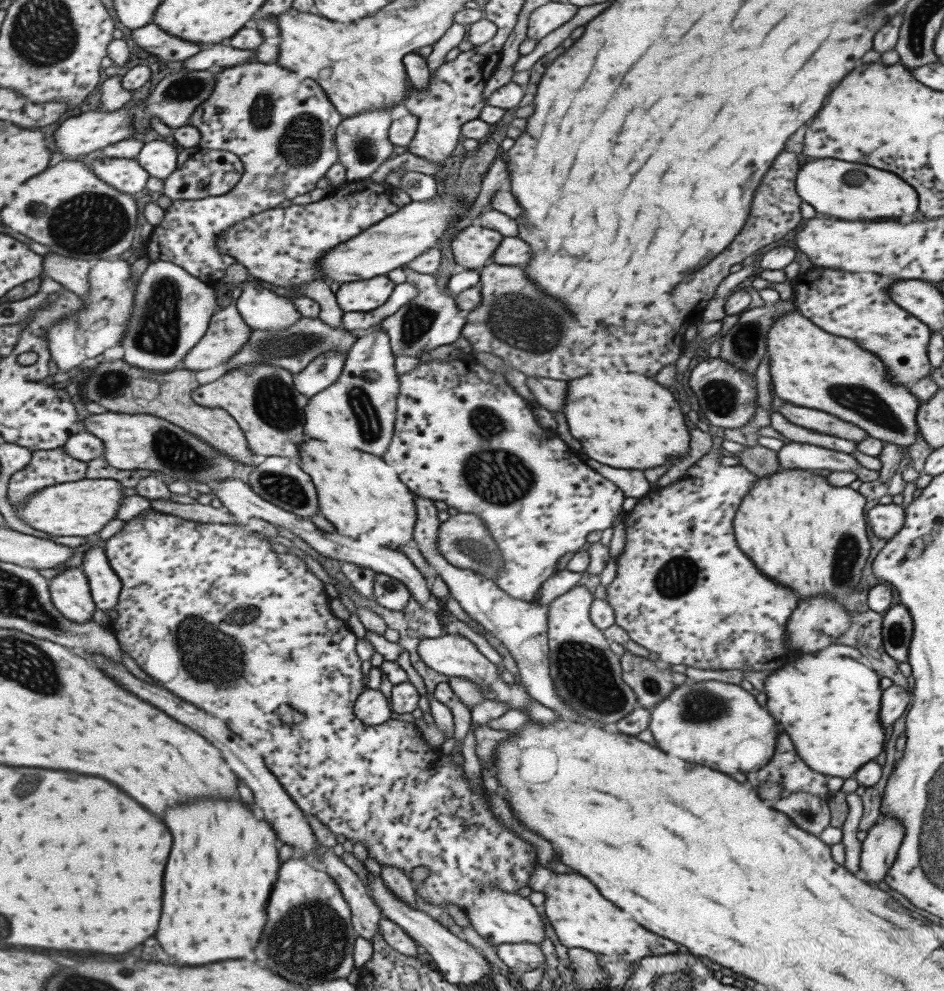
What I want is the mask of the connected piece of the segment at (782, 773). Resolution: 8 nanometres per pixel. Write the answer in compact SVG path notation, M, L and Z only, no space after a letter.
M779 732L773 760L767 766L763 766L761 770L747 774L747 780L749 780L751 786L757 786L757 784L761 784L765 780L781 782L781 797L785 797L789 793L803 791L828 798L831 793L825 785L826 778L827 776L824 774L811 772L797 758L797 754L793 750L793 744L789 742L789 738L783 732Z

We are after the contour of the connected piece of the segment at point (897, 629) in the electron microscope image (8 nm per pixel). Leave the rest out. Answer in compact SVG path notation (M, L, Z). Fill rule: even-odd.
M899 603L889 607L882 615L880 635L882 648L892 658L906 662L907 649L913 632L913 621L909 611Z

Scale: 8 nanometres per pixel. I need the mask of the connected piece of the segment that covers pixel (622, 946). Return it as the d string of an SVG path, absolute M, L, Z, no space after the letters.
M535 864L535 867L527 886L533 892L543 892L545 916L563 946L583 948L599 955L627 952L631 944L635 944L635 948L643 948L643 952L659 952L660 955L677 952L675 942L661 936L651 936L651 932L643 932L643 928L635 928L625 912L615 908L609 900L603 900L599 890L571 866L567 867L572 873L565 874L554 874L542 864Z

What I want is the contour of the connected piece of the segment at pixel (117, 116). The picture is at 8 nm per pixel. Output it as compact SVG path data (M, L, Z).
M121 107L112 112L102 112L98 109L90 109L86 112L78 112L77 115L67 118L61 126L55 130L55 152L61 152L65 158L75 160L77 156L89 154L93 150L115 144L132 136L131 115L128 107Z

